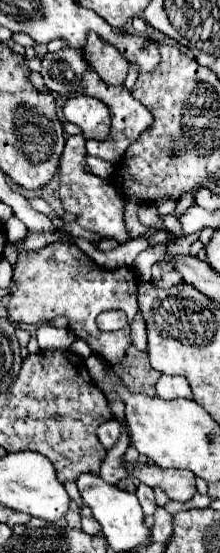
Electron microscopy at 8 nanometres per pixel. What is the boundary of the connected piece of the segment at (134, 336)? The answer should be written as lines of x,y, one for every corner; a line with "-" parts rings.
139,313
131,321
131,341
133,341
133,347
137,347
139,351
147,349
147,329
145,329
145,321

